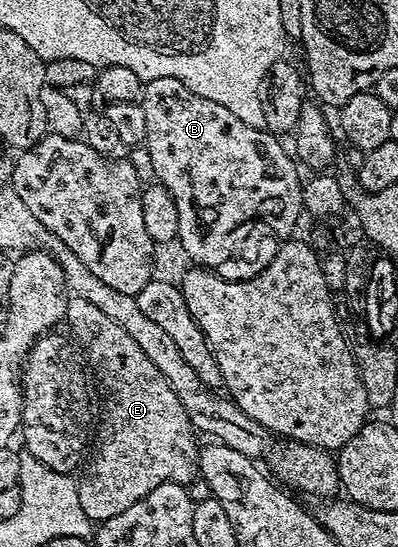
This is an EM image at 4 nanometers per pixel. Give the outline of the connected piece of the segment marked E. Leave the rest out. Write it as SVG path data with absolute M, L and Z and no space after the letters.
M79 295L69 296L68 311L72 316L69 320L69 334L79 348L87 347L86 355L91 359L89 370L92 375L94 370L99 385L106 390L106 420L98 427L98 448L86 467L86 476L77 480L80 505L84 508L84 513L92 521L101 521L116 517L116 513L124 513L128 505L136 505L136 501L152 493L156 485L189 485L199 474L200 439L192 421L189 420L188 413L180 403L180 398L176 395L176 390L172 389L168 379L160 373L151 358L140 349L120 324L112 321L103 310L96 309L92 301Z

